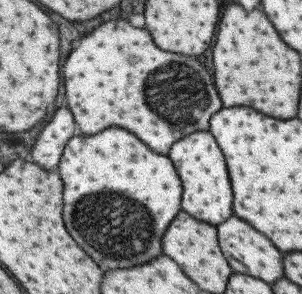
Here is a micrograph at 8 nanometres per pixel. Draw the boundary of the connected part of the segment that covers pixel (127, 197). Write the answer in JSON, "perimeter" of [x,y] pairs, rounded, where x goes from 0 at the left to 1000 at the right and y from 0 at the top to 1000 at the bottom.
{"perimeter":[[[371,429],[305,463],[232,469],[185,578],[212,619],[212,769],[338,918],[430,912],[530,864],[530,810],[596,714],[603,653],[550,531],[510,524],[444,456]]]}

